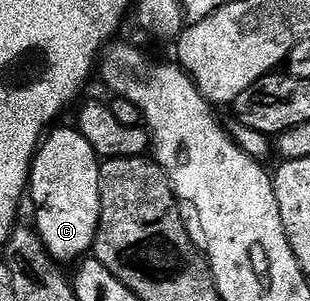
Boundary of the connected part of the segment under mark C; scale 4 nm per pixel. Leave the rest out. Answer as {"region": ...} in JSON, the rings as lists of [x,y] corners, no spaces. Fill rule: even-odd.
{"region":[[[54,127],[47,132],[43,142],[38,146],[34,162],[30,168],[29,200],[34,200],[33,224],[38,230],[44,247],[59,263],[77,262],[85,258],[94,248],[94,236],[98,233],[100,219],[100,158],[97,151],[84,139],[77,128],[58,129]]]}

